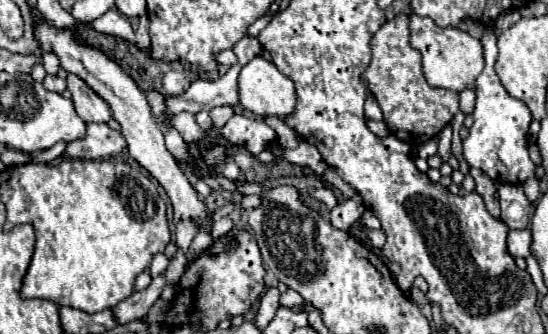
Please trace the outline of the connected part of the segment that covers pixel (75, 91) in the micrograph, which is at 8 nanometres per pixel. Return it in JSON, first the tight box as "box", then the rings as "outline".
{"box":[68,74,112,122],"outline":[[[68,74],[68,90],[72,94],[72,102],[76,106],[76,114],[86,122],[108,122],[112,118],[110,106],[94,94],[92,88],[86,86],[84,80],[80,80],[74,74]]]}

